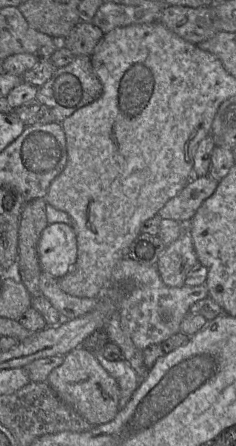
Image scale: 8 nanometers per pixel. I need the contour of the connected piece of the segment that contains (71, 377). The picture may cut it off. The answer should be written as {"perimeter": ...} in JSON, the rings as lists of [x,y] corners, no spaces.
{"perimeter":[[[79,346],[66,355],[62,364],[47,378],[55,394],[93,427],[112,421],[117,412],[120,391],[116,380],[101,366],[95,355]]]}

